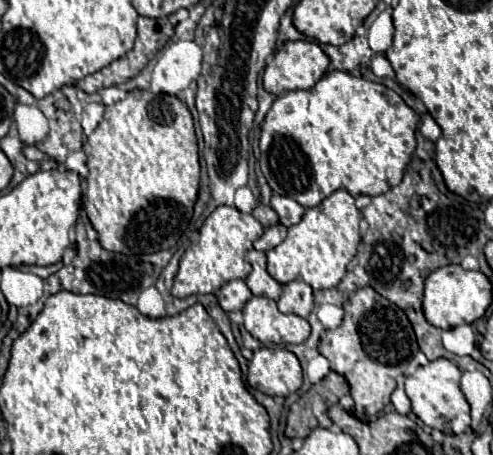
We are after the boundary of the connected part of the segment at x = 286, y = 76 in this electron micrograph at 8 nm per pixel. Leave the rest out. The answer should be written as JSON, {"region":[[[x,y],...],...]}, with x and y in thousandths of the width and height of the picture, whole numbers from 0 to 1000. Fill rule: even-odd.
{"region":[[[623,88],[578,92],[538,145],[533,193],[558,211],[635,193],[635,185],[659,163],[663,145],[667,127],[647,97]]]}

